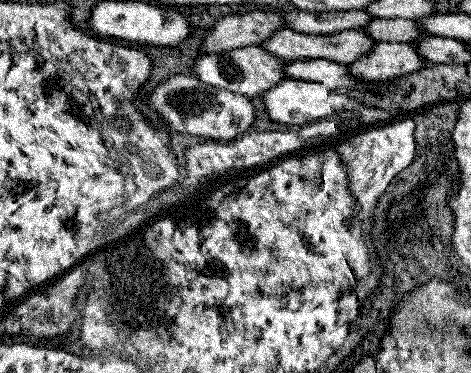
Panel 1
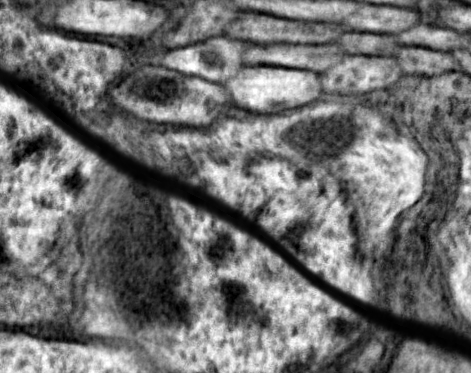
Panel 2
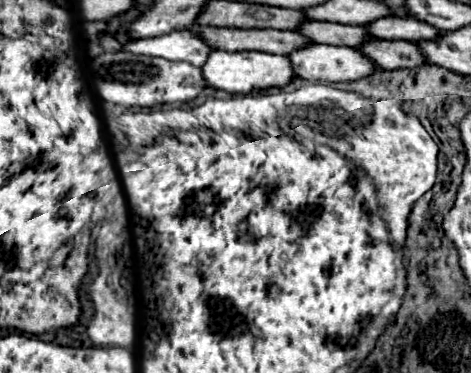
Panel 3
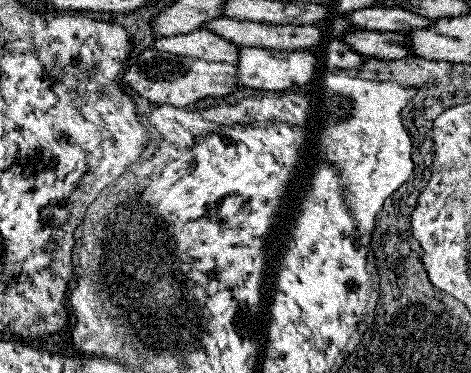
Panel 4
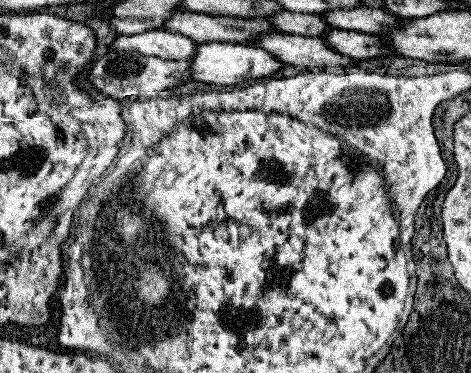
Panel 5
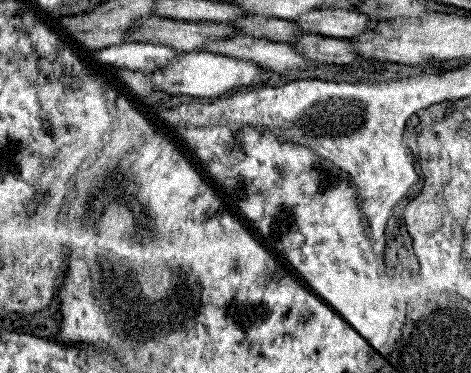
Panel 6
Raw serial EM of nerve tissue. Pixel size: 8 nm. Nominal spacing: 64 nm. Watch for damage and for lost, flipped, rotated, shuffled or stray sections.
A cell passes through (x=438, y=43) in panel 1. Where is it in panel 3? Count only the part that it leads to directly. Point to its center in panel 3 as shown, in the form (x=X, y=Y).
(x=388, y=55)

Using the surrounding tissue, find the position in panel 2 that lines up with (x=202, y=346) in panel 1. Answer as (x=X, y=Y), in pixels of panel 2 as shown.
(x=211, y=329)

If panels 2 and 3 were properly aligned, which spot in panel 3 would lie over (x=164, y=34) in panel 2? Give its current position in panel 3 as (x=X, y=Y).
(x=146, y=23)

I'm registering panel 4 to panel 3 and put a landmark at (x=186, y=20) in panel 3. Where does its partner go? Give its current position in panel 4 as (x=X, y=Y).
(x=223, y=19)

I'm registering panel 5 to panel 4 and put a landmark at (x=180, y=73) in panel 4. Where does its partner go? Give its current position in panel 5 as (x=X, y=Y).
(x=152, y=71)

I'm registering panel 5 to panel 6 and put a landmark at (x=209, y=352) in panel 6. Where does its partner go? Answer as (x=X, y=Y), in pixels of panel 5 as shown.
(x=205, y=356)

